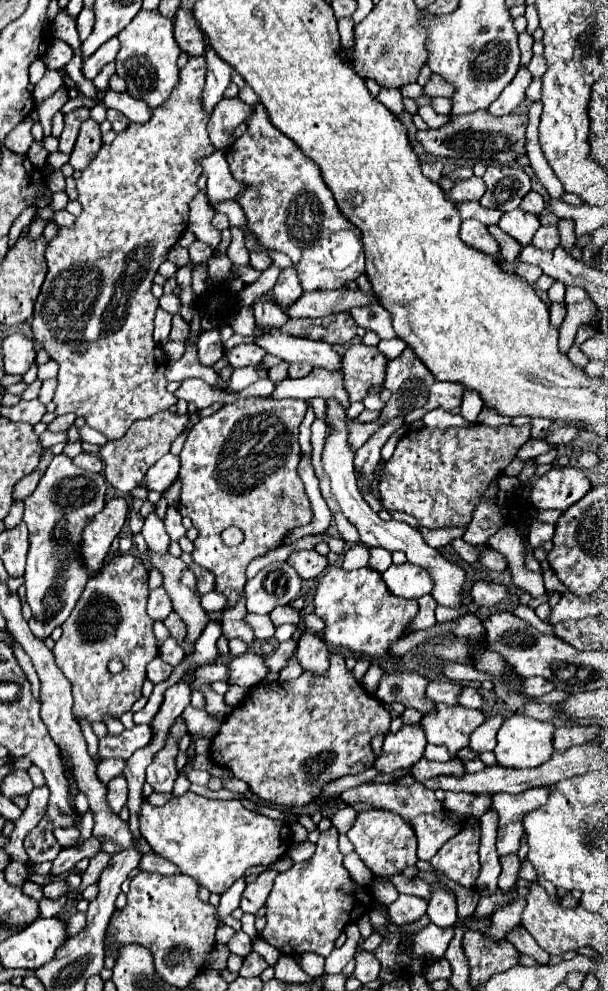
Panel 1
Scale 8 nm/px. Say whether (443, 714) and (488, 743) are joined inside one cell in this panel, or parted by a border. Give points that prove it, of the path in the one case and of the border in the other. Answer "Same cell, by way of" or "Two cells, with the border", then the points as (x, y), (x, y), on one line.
Two cells, with the border (468, 747), (468, 735), (471, 735), (471, 732), (473, 732), (473, 730), (476, 730), (481, 724), (483, 724), (483, 722), (486, 719)

